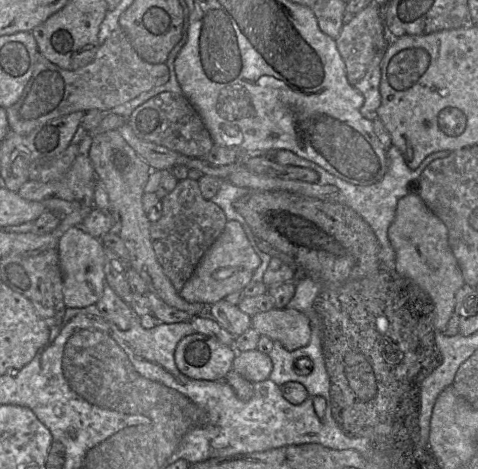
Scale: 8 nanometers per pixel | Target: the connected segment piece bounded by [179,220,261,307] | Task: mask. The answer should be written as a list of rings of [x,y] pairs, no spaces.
[[[227,221],[223,232],[198,262],[192,276],[185,283],[180,296],[190,303],[211,306],[230,294],[243,290],[261,264],[261,258],[253,248],[246,232],[238,221]]]

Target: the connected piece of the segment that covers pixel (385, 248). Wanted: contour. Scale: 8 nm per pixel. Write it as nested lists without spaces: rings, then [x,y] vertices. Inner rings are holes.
[[[394,145],[388,148],[389,168],[381,181],[372,185],[354,185],[342,180],[341,178],[331,174],[319,164],[302,157],[292,150],[280,150],[275,154],[275,161],[283,165],[293,165],[310,168],[319,175],[318,184],[334,185],[341,191],[343,195],[343,203],[356,211],[372,228],[378,242],[380,244],[380,269],[395,268],[395,252],[388,238],[388,229],[392,225],[396,216],[398,201],[409,195],[417,194],[416,183],[425,167],[435,159],[444,158],[454,150],[441,150],[428,155],[423,162],[415,169],[410,168],[403,153]]]

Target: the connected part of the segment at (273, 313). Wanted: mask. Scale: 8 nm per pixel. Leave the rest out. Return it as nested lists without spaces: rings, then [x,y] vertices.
[[[274,308],[252,316],[251,322],[261,336],[279,341],[288,351],[306,346],[311,339],[310,320],[297,310]]]

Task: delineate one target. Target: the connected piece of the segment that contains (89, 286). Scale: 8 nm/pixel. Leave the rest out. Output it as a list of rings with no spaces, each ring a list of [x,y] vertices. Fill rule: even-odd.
[[[81,226],[69,228],[59,239],[57,251],[63,275],[63,298],[68,308],[97,305],[106,284],[104,246],[100,239],[85,232]]]

